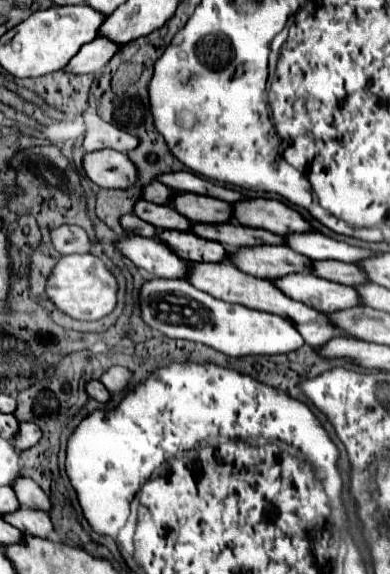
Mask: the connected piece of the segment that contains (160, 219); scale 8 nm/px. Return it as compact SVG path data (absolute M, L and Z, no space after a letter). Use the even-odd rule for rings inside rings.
M140 199L134 207L134 213L158 229L178 229L178 231L192 229L192 221L182 213L178 213L176 209L172 209L172 205L156 205Z

